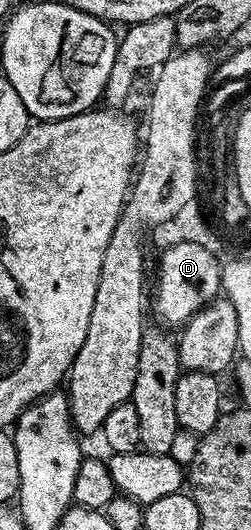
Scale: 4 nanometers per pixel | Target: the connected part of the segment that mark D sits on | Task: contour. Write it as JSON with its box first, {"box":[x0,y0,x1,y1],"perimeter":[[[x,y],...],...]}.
{"box":[152,242,222,326],"perimeter":[[[196,242],[172,245],[160,256],[158,281],[154,286],[152,284],[152,312],[163,320],[163,325],[183,326],[219,295],[222,287],[220,260],[217,255],[209,253],[204,246],[197,245]]]}

